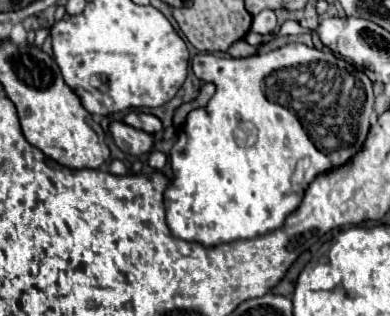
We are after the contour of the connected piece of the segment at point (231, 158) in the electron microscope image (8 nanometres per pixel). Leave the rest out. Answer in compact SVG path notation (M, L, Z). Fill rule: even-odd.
M287 44L287 46L281 46L277 50L269 50L265 54L255 54L255 56L247 56L247 58L219 58L219 56L213 56L213 54L197 54L193 60L191 60L191 68L195 72L197 78L201 78L203 82L213 82L215 84L215 94L211 96L211 100L203 106L203 108L195 108L187 114L185 118L185 124L181 126L179 130L179 136L177 136L177 142L173 144L171 152L169 152L169 160L171 160L171 170L173 170L173 178L163 194L163 200L165 200L165 212L167 212L167 226L171 230L171 234L175 238L181 238L185 242L203 242L207 248L213 248L213 246L219 246L219 244L227 244L227 242L235 242L235 240L249 240L249 238L257 238L257 236L263 236L263 234L269 234L277 228L281 228L285 224L285 218L297 210L299 202L301 202L301 196L291 192L291 174L295 170L295 164L299 158L311 158L311 168L307 166L309 170L309 178L305 178L305 184L309 184L315 176L327 172L327 166L331 168L339 168L343 166L343 162L337 162L337 166L329 160L333 160L329 154L319 154L315 146L321 146L321 150L347 150L351 144L357 146L357 140L365 142L367 134L369 134L369 128L371 128L371 114L373 114L373 84L371 80L367 78L365 72L357 70L353 64L345 62L343 58L335 56L333 52L329 50L317 50L317 48L309 48L305 44ZM293 106L301 106L301 114L295 114ZM255 134L255 142L249 146L249 136Z

